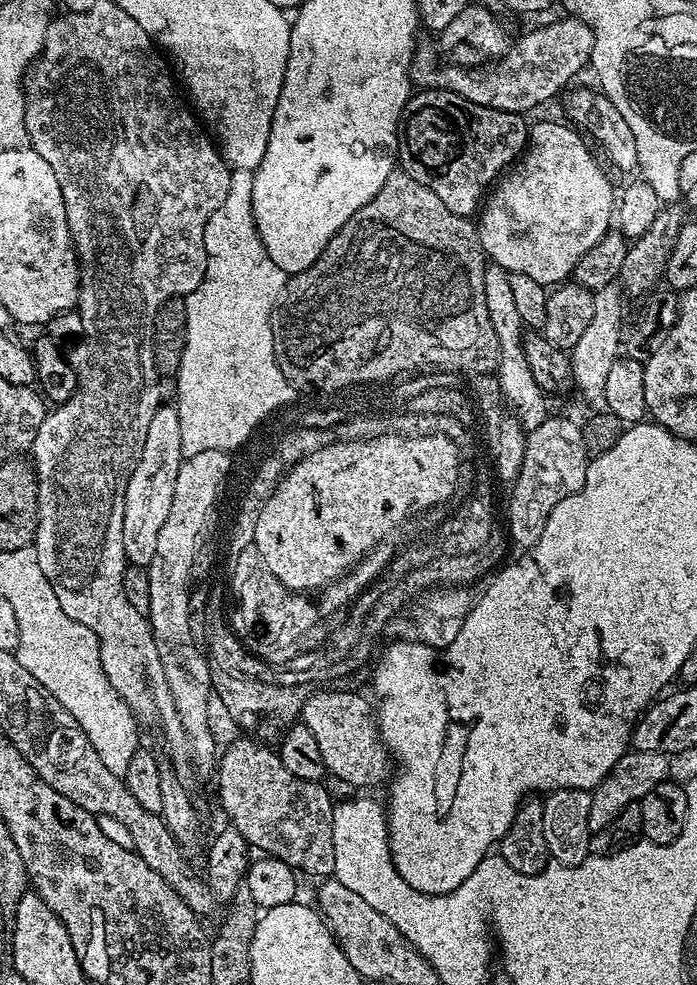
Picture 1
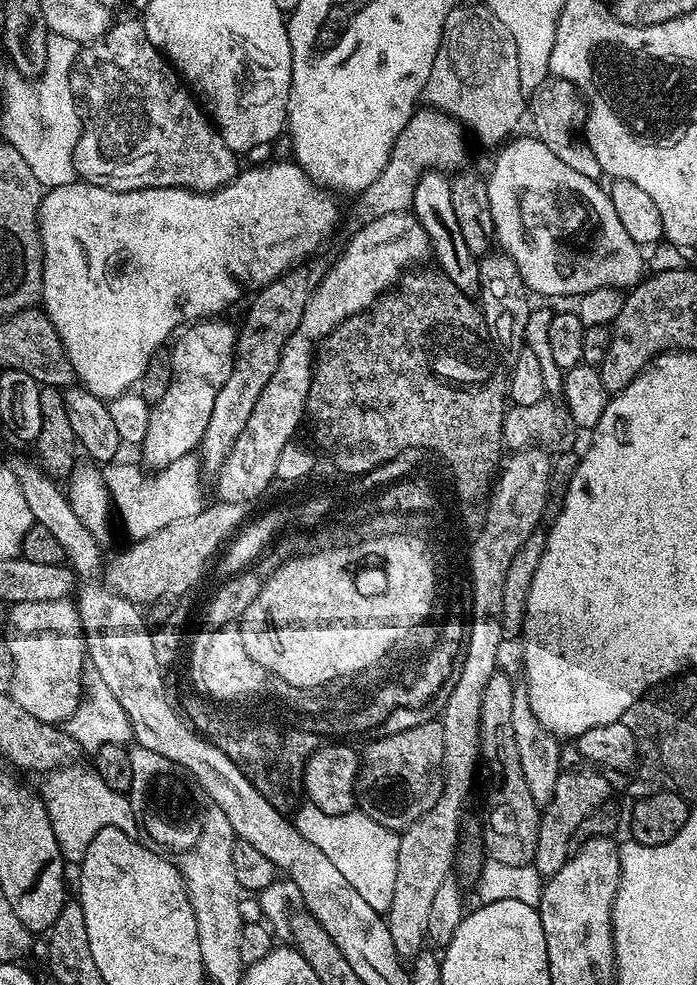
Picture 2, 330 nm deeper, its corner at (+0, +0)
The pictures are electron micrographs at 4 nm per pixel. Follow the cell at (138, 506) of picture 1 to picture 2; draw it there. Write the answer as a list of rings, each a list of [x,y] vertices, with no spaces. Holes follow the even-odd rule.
[[[205,318],[187,325],[175,337],[176,345],[175,340],[171,345],[170,387],[159,402],[151,405],[150,426],[146,426],[142,445],[143,463],[149,469],[159,470],[170,462],[178,462],[178,458],[191,456],[200,445],[206,422],[210,420],[210,410],[214,410],[216,390],[230,378],[232,364],[236,361],[237,329],[220,319],[224,318]]]

